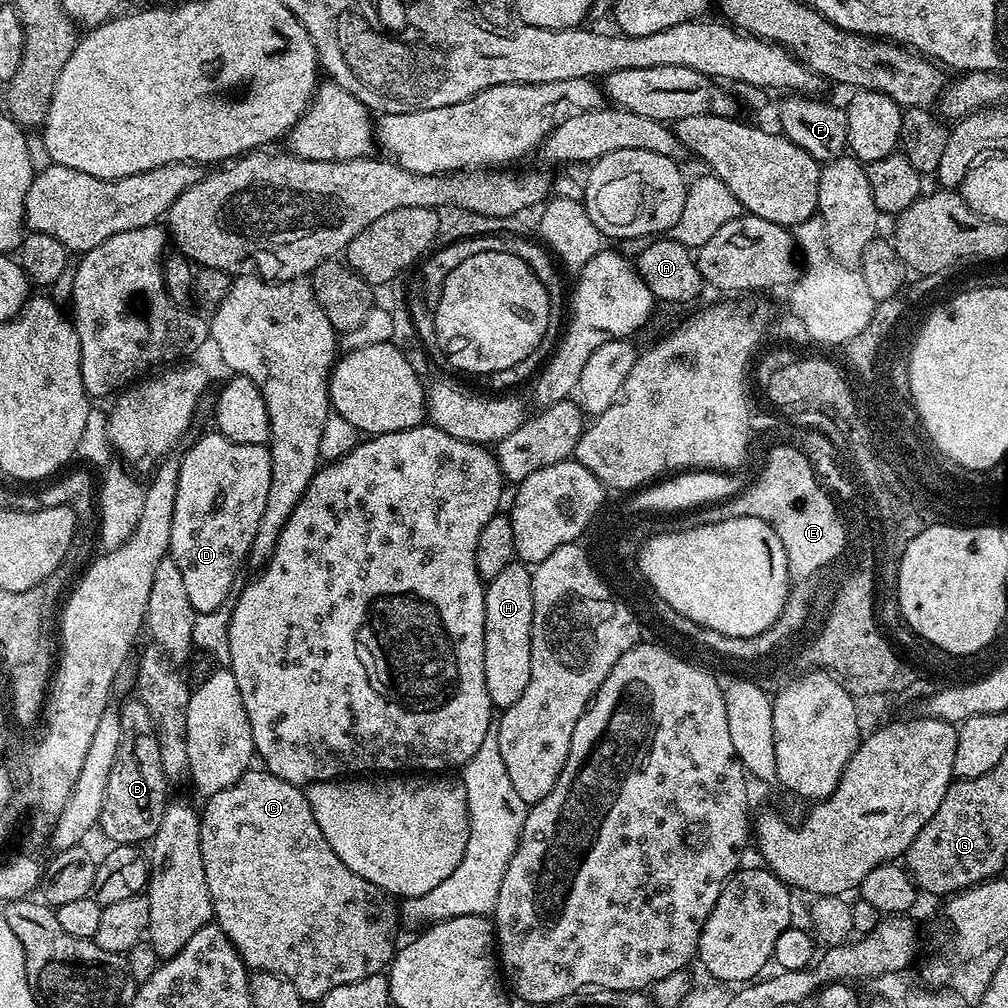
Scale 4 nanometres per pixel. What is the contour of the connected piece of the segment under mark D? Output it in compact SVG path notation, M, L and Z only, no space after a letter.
M212 430L209 436L196 440L185 456L179 457L178 498L174 498L174 526L170 526L170 555L182 570L186 598L197 614L218 610L229 603L232 583L240 572L240 563L249 559L262 510L266 510L266 494L270 494L272 456L262 444L239 444Z

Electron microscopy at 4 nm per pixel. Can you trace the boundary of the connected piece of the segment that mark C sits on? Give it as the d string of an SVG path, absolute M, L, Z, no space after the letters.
M266 770L256 771L244 772L234 786L226 786L226 790L218 790L218 794L203 801L200 849L214 922L230 938L249 969L282 974L294 982L301 1001L318 1002L334 986L346 986L387 969L397 947L398 908L393 897L354 874L330 850L330 842L314 822L307 795L297 785Z

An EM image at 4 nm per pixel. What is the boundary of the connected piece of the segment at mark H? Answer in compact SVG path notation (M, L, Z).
M513 562L502 569L484 589L486 626L484 627L484 665L486 694L490 694L493 709L514 706L530 683L530 634L534 622L532 568Z

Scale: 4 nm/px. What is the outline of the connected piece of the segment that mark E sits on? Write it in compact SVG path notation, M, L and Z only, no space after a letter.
M787 448L773 452L767 472L760 483L743 495L685 511L679 517L681 529L694 526L710 526L718 522L730 522L730 518L758 518L766 522L778 534L786 550L786 558L792 556L792 564L804 564L804 576L840 550L845 531L837 524L840 509L825 485L812 479L804 458Z

